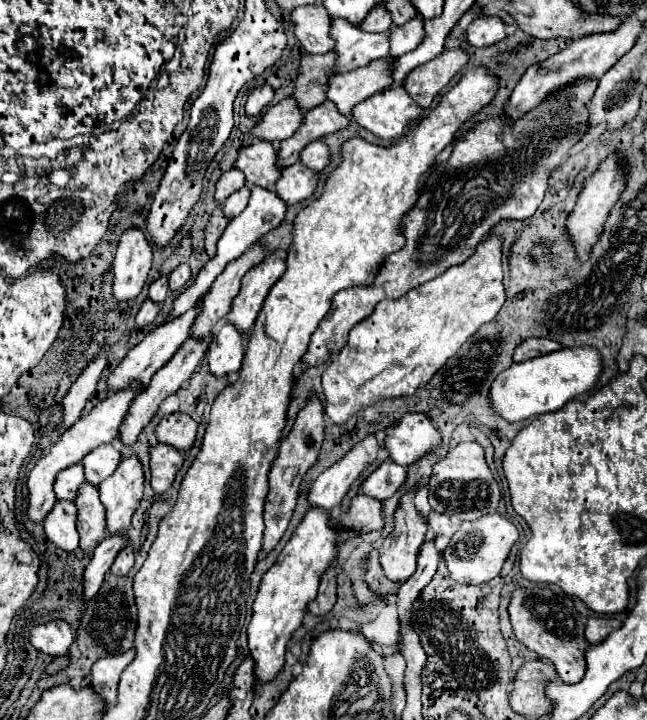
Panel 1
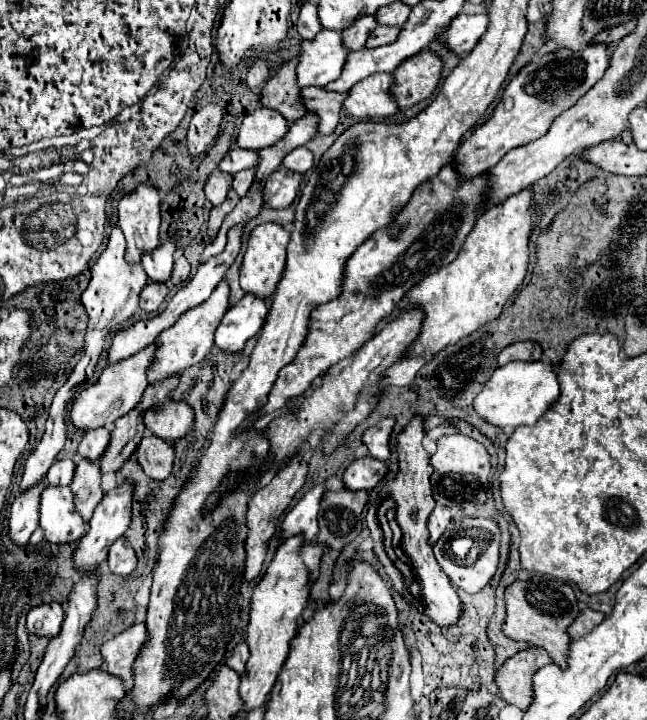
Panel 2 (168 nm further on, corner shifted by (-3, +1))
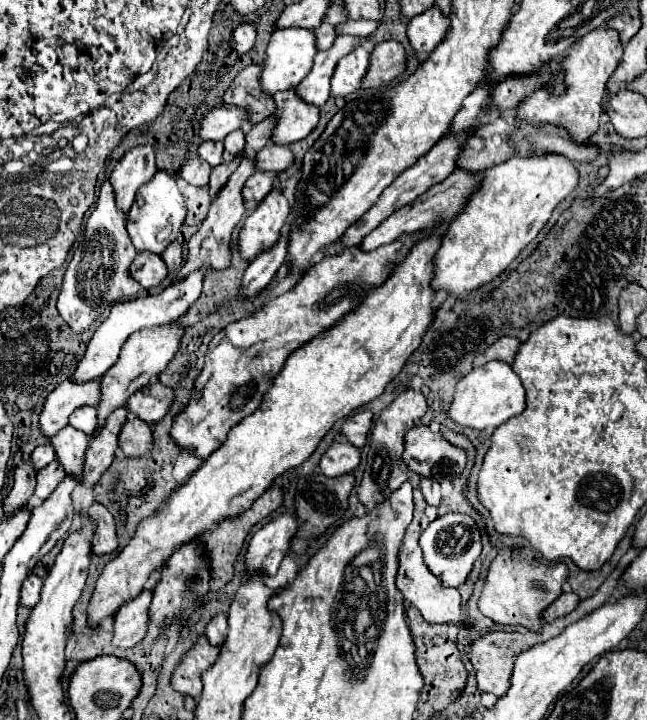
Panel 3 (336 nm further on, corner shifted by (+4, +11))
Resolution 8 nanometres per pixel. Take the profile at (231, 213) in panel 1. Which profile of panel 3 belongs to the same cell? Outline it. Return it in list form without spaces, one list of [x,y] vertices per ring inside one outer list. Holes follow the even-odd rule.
[[[235,131],[223,143],[225,143],[223,161],[235,161],[239,157],[239,153],[245,149],[245,133],[243,131]]]

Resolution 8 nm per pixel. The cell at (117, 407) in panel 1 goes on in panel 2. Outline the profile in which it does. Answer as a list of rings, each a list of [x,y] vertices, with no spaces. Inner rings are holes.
[[[46,481],[40,487],[28,491],[28,495],[18,495],[10,507],[8,515],[8,537],[16,545],[26,545],[34,529],[38,527],[38,509],[40,509],[40,491],[46,487]]]

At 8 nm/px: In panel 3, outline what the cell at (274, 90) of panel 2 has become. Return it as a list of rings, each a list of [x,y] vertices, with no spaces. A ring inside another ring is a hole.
[[[261,65],[245,67],[233,81],[233,85],[225,91],[223,103],[231,103],[237,107],[245,107],[249,111],[249,121],[261,123],[263,119],[273,115],[273,95],[261,89]]]

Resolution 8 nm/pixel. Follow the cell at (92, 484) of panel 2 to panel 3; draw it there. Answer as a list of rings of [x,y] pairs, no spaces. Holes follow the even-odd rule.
[[[67,425],[55,437],[51,437],[51,445],[57,453],[57,459],[65,467],[65,473],[71,477],[77,477],[77,481],[81,481],[85,451],[89,447],[89,437],[85,437],[85,433]]]

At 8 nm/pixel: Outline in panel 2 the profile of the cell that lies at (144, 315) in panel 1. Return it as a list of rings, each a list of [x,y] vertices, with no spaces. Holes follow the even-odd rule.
[[[150,281],[144,289],[142,289],[142,293],[140,293],[140,307],[142,307],[142,311],[144,313],[154,313],[154,311],[158,311],[158,307],[162,305],[162,301],[166,299],[166,295],[168,295],[168,285],[166,283],[154,283],[154,281]]]

